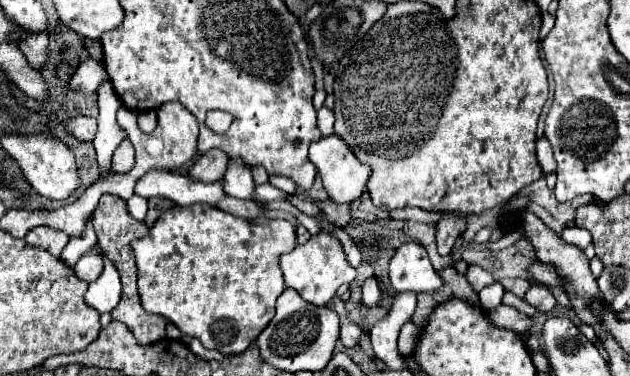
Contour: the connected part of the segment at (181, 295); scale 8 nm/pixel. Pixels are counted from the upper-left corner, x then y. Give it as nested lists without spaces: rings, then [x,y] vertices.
[[[196,204],[196,206],[174,206],[170,210],[166,210],[156,224],[150,228],[150,234],[144,238],[136,238],[132,242],[132,250],[136,256],[136,266],[138,266],[138,294],[140,294],[140,302],[142,308],[150,314],[160,314],[164,318],[168,318],[170,322],[174,322],[184,334],[198,338],[206,348],[218,350],[222,354],[240,354],[244,352],[256,338],[258,334],[270,324],[270,320],[274,318],[274,306],[278,296],[284,292],[284,278],[280,274],[278,268],[278,258],[284,252],[290,252],[296,246],[296,226],[292,226],[288,220],[278,220],[278,218],[266,218],[266,216],[258,216],[254,220],[244,220],[244,218],[236,218],[232,214],[226,214],[222,210],[216,210],[212,206],[204,206],[204,204]]]

